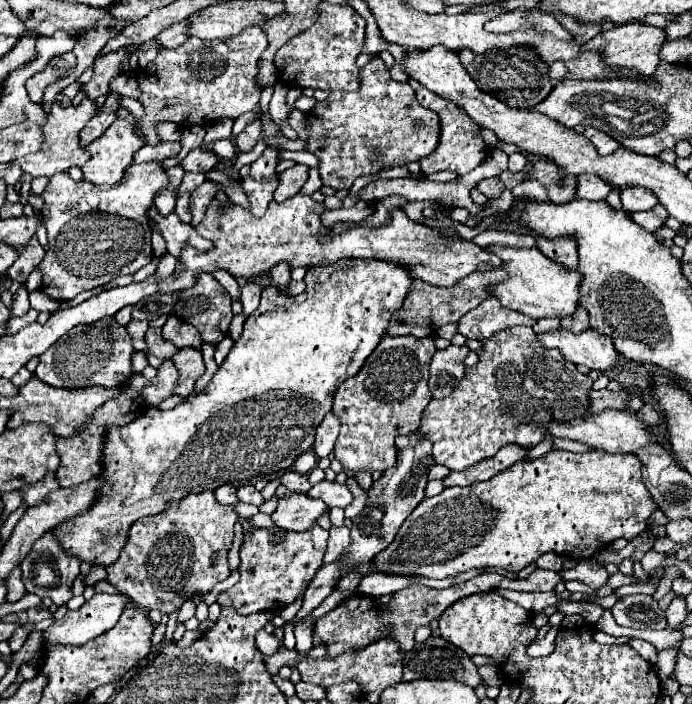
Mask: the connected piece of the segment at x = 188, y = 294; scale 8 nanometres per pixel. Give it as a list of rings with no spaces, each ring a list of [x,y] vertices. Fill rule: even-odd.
[[[208,272],[198,276],[198,282],[196,282],[194,288],[188,288],[188,290],[180,292],[180,298],[178,298],[172,312],[178,318],[184,318],[186,322],[194,324],[198,328],[198,332],[202,334],[204,342],[212,342],[212,344],[218,344],[228,336],[228,326],[230,326],[230,320],[234,316],[232,314],[232,298],[230,298],[230,294]]]

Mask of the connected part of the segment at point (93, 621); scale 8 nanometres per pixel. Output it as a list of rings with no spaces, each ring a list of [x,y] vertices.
[[[94,594],[90,600],[84,602],[82,608],[68,610],[62,620],[56,620],[44,632],[44,644],[54,642],[54,644],[78,644],[80,646],[80,644],[104,634],[106,630],[110,630],[118,622],[126,604],[128,604],[128,598],[124,594]]]

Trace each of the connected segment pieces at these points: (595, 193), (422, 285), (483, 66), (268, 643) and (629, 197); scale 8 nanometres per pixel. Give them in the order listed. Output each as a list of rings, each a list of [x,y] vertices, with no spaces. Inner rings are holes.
[[[580,174],[576,196],[584,200],[604,200],[612,188],[614,186],[608,186],[608,182],[604,182],[596,174]]]
[[[488,270],[488,272],[476,272],[472,276],[466,276],[464,280],[460,280],[456,286],[452,288],[440,288],[440,286],[430,286],[422,280],[414,280],[410,294],[404,300],[404,306],[396,312],[396,316],[392,316],[390,326],[388,326],[388,334],[390,336],[400,336],[400,334],[412,334],[416,338],[424,338],[430,336],[430,330],[438,330],[440,326],[448,324],[448,322],[458,322],[468,310],[476,308],[478,304],[482,304],[486,298],[490,298],[490,288],[494,284],[504,282],[504,278],[508,278],[506,270]]]
[[[510,48],[496,54],[488,52],[482,56],[472,54],[470,50],[460,50],[458,56],[480,90],[500,98],[512,108],[532,108],[534,104],[542,102],[554,86],[548,80],[548,66],[530,48]]]
[[[264,629],[258,631],[255,638],[258,649],[267,656],[275,654],[281,646],[280,641]]]
[[[630,186],[620,190],[620,200],[624,210],[628,212],[638,212],[638,210],[652,210],[658,206],[656,194],[652,190],[644,190],[642,186]]]

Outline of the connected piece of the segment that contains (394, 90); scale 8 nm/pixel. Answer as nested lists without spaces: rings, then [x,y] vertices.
[[[382,58],[370,60],[360,70],[360,76],[358,92],[334,90],[306,114],[310,128],[308,152],[320,160],[322,184],[334,190],[352,188],[358,176],[368,176],[372,171],[374,174],[388,166],[400,166],[432,154],[440,136],[438,114],[416,102],[408,82],[392,80]]]

